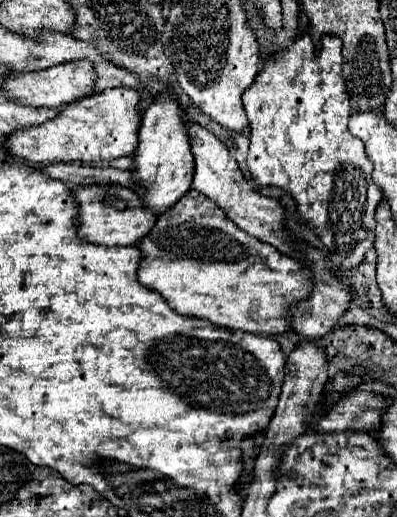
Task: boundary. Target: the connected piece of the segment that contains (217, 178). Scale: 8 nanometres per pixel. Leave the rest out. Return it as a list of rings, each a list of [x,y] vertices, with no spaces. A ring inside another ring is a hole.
[[[185,121],[185,129],[191,141],[191,151],[195,157],[195,173],[193,173],[193,189],[203,193],[207,199],[215,201],[217,207],[225,211],[225,215],[241,229],[245,229],[249,235],[277,247],[281,253],[287,253],[291,257],[299,257],[299,253],[293,249],[291,239],[285,239],[283,231],[283,209],[275,199],[263,197],[261,193],[253,191],[249,183],[243,179],[243,173],[239,171],[235,159],[229,155],[225,143],[217,139],[209,129],[201,127],[195,121]]]

